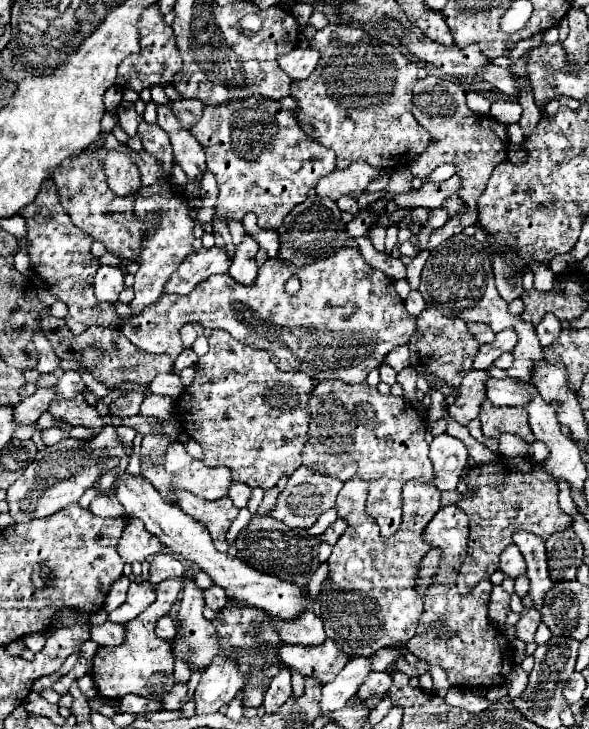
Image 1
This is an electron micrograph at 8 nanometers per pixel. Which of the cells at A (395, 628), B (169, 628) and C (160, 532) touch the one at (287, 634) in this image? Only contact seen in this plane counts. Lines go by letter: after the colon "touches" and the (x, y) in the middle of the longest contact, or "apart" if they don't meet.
A: touches (323, 627)
B: apart
C: touches (288, 620)

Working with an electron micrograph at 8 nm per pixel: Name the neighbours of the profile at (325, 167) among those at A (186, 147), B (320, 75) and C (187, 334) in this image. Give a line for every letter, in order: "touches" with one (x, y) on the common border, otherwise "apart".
A: touches (201, 147)
B: touches (316, 140)
C: apart

